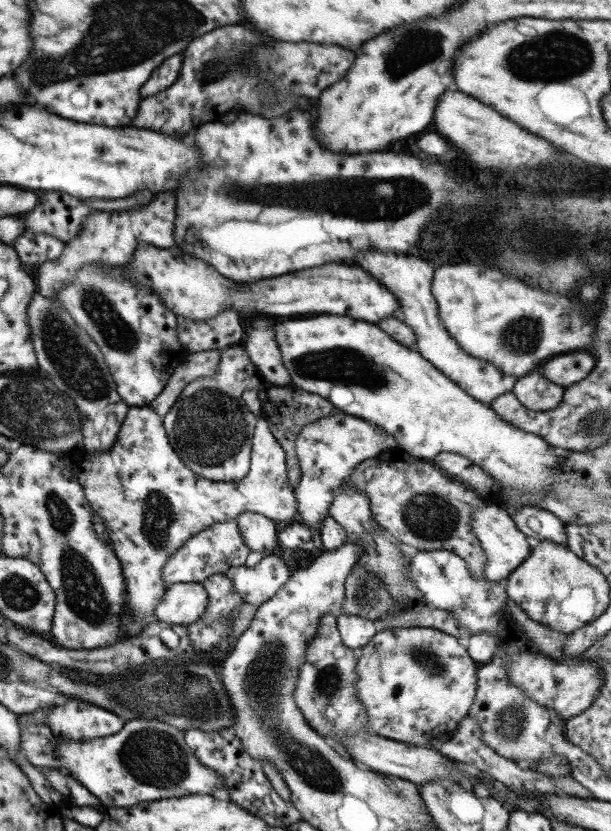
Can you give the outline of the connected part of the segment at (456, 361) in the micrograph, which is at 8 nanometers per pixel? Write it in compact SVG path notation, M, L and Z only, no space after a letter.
M358 252L358 254L361 254L361 258L357 258L357 264L365 272L369 272L375 280L381 280L381 284L387 286L387 290L399 302L401 322L407 324L407 328L415 335L415 346L411 347L411 351L416 351L441 374L457 384L465 394L485 406L490 406L490 402L500 394L510 392L515 381L512 375L502 374L486 361L469 356L456 342L453 342L449 333L437 320L437 304L429 290L433 274L429 264L401 254L379 254L379 252L365 252L365 254Z

